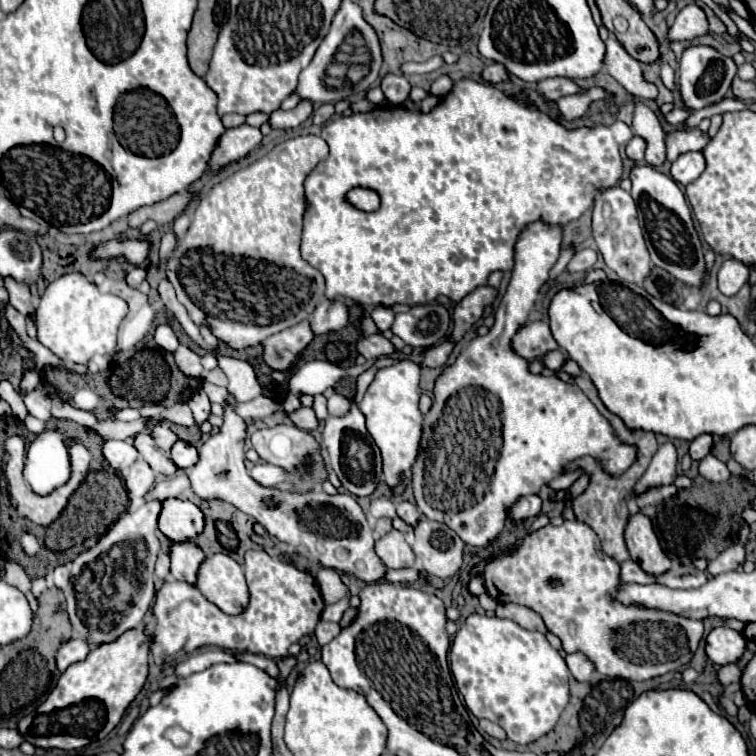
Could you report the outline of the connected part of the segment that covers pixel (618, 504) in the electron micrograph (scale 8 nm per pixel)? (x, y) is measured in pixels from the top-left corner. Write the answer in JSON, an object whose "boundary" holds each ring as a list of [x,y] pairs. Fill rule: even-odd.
{"boundary":[[[588,375],[574,377],[574,381],[576,381],[576,385],[584,391],[584,395],[596,405],[596,409],[610,421],[610,425],[612,425],[616,437],[618,437],[622,443],[626,443],[626,445],[636,445],[636,451],[638,451],[638,453],[636,453],[636,461],[632,463],[632,467],[630,467],[628,471],[624,471],[622,475],[618,475],[618,477],[614,477],[614,475],[610,475],[608,471],[604,471],[604,469],[602,469],[602,463],[600,463],[598,459],[590,457],[590,455],[588,455],[588,457],[580,457],[580,459],[576,459],[574,463],[570,463],[570,465],[566,467],[566,471],[572,471],[572,469],[576,469],[576,467],[582,467],[586,473],[592,475],[588,489],[586,489],[582,495],[578,495],[578,497],[574,499],[574,513],[576,513],[576,519],[582,521],[582,523],[586,523],[586,525],[590,525],[590,527],[598,533],[598,537],[600,537],[600,541],[602,541],[602,551],[604,551],[608,557],[612,557],[614,561],[622,563],[622,561],[630,559],[628,549],[626,549],[626,543],[624,543],[624,525],[628,523],[628,517],[630,517],[628,507],[626,507],[626,499],[628,499],[628,495],[632,493],[636,481],[644,475],[644,471],[646,471],[646,467],[648,467],[652,455],[654,455],[656,449],[658,449],[658,443],[656,443],[654,433],[648,433],[648,431],[630,431],[630,429],[626,429],[626,425],[622,423],[622,419],[620,419],[618,415],[610,413],[610,411],[604,407],[604,403],[602,403],[600,397],[598,397],[598,391],[596,391],[596,387],[594,387],[594,383],[590,381]]]}

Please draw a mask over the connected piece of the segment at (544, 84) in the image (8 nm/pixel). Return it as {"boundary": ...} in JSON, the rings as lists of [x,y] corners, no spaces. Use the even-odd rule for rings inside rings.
{"boundary":[[[566,77],[544,79],[544,81],[538,83],[538,93],[544,95],[546,99],[554,99],[554,101],[558,101],[564,95],[574,95],[574,93],[580,93],[580,91],[582,89],[572,79],[566,79]]]}

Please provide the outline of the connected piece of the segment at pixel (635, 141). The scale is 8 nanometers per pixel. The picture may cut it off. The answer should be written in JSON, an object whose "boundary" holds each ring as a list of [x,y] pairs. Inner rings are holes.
{"boundary":[[[634,135],[626,145],[626,153],[634,163],[644,161],[644,151],[646,151],[646,141],[642,137],[638,137],[638,135]]]}

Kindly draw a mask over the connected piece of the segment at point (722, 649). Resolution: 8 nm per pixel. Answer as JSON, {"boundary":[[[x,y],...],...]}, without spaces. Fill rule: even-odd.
{"boundary":[[[720,625],[714,627],[708,637],[706,637],[706,655],[712,663],[716,665],[726,665],[726,663],[736,663],[746,647],[746,639],[742,637],[742,633]]]}

